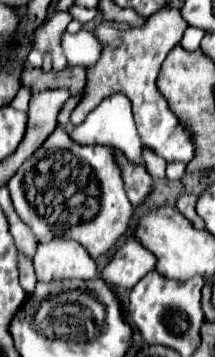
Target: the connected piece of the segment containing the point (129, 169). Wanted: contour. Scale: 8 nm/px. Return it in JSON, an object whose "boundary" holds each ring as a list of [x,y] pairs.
{"boundary":[[[118,152],[118,156],[120,156],[120,166],[122,166],[122,178],[124,178],[126,194],[128,194],[130,202],[134,206],[140,206],[140,204],[144,204],[144,200],[154,190],[152,176],[148,176],[144,166],[136,166],[130,160],[126,160],[126,156],[122,152]]]}

